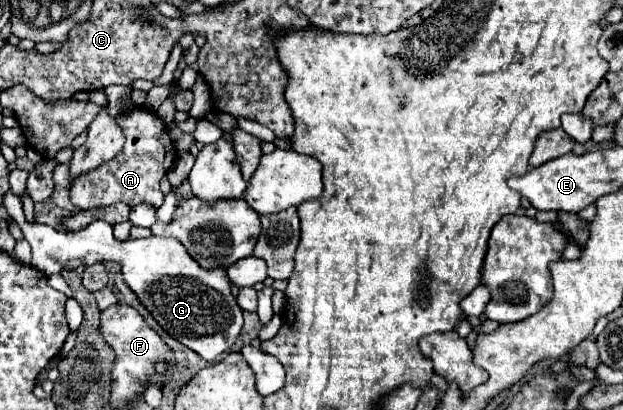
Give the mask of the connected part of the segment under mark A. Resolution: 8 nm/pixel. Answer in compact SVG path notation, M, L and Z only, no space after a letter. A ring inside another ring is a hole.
M133 108L131 112L125 112L115 118L119 128L125 134L125 146L117 158L105 162L97 170L91 170L77 178L77 182L71 184L71 204L79 210L95 210L101 206L113 206L113 204L127 204L135 206L139 202L149 202L155 208L163 204L163 194L159 190L159 180L167 174L167 170L175 162L175 146L169 138L167 126L163 120L149 112L147 108Z

